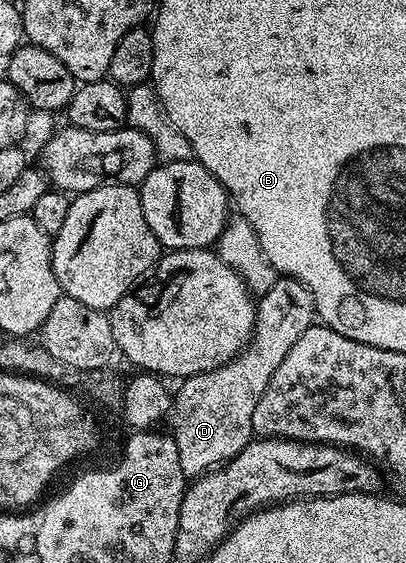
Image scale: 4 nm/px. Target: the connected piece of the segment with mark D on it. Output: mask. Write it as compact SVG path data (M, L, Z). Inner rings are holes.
M276 278L275 284L265 294L258 296L255 310L255 331L251 334L251 342L225 365L205 373L191 375L180 382L180 389L176 390L172 402L173 429L171 429L171 436L177 445L183 475L189 479L196 479L227 463L247 443L251 442L254 436L253 412L262 394L265 393L266 386L269 385L269 379L278 365L281 365L281 361L285 359L289 349L293 345L297 345L297 337L301 337L301 333L305 333L305 329L312 327L316 319L315 302L309 288L296 279Z

